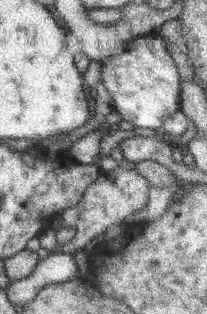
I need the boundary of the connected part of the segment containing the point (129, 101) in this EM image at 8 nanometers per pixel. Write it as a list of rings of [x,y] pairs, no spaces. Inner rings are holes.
[[[151,32],[145,37],[135,37],[131,39],[129,47],[125,53],[119,53],[111,59],[107,59],[102,63],[101,81],[109,91],[111,99],[115,104],[114,111],[119,113],[123,120],[129,121],[135,128],[143,127],[143,129],[161,130],[164,121],[167,120],[173,113],[180,111],[179,97],[181,79],[178,73],[177,65],[174,63],[167,50],[167,43],[157,32]]]

